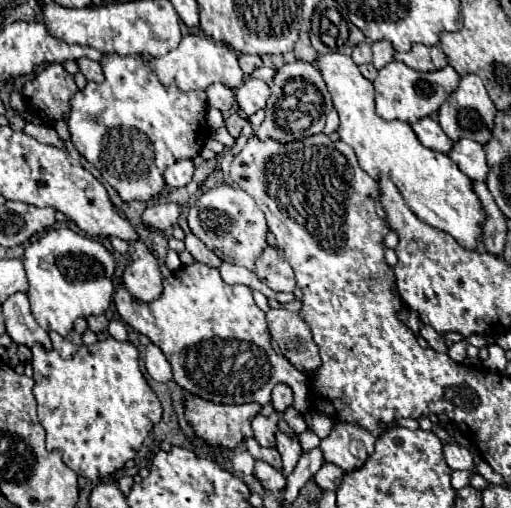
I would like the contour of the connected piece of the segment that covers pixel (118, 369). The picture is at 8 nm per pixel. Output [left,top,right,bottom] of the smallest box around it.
[32,338,162,480]

